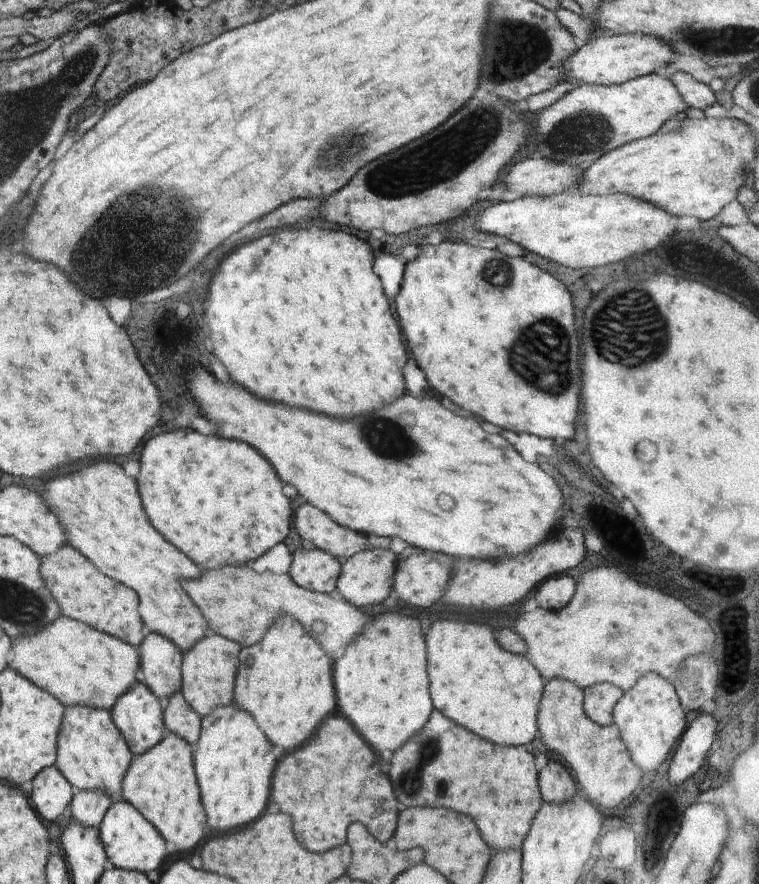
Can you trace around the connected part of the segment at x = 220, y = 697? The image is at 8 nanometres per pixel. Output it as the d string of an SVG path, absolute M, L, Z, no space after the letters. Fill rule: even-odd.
M206 631L183 653L181 664L182 686L180 692L192 710L206 718L220 706L233 704L235 680L241 646L219 634Z

